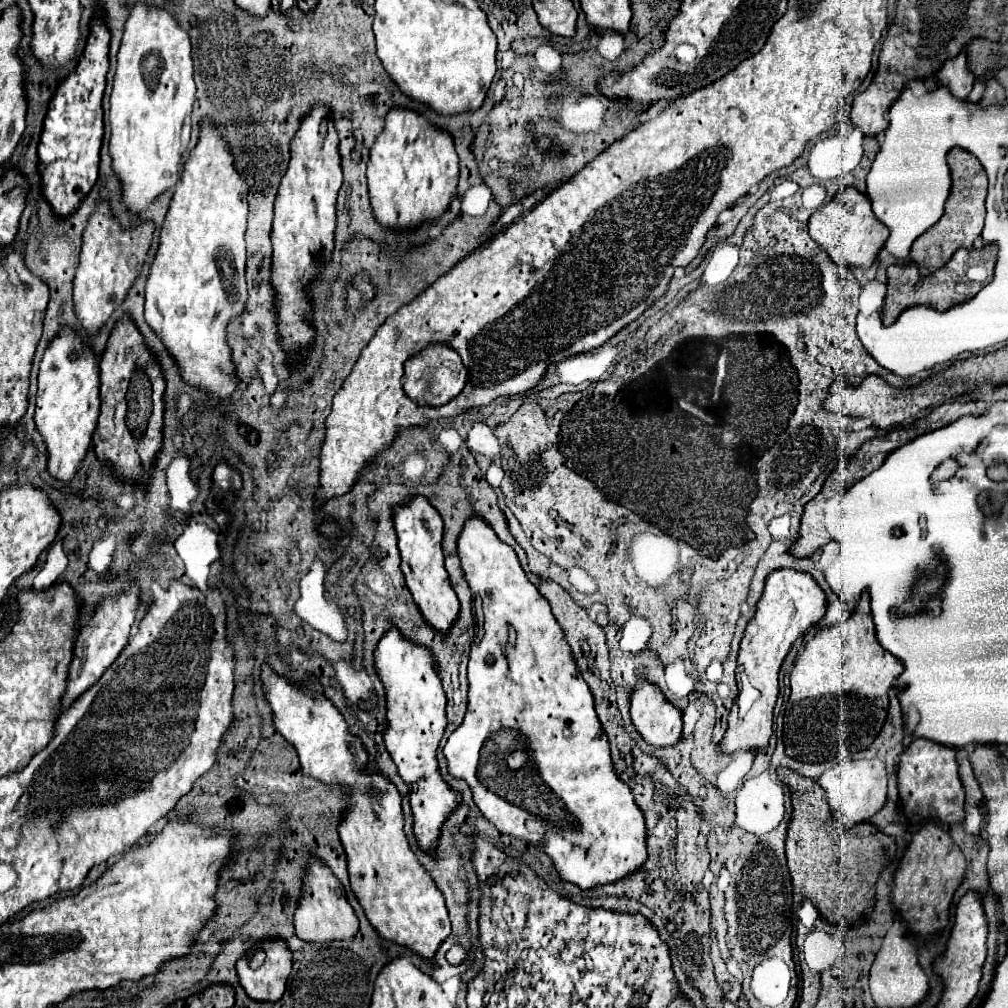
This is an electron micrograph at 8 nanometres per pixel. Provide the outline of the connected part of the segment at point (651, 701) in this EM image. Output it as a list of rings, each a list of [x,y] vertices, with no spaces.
[[[642,683],[642,687],[634,689],[630,707],[632,725],[642,735],[642,739],[656,749],[664,749],[680,741],[678,731],[672,731],[668,735],[666,713],[678,713],[678,709],[666,701],[666,697],[656,685]]]

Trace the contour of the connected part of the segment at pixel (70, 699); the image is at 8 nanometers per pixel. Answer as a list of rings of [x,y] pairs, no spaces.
[[[130,587],[124,595],[118,595],[114,599],[106,599],[98,607],[94,617],[88,621],[88,625],[82,627],[82,631],[76,637],[74,657],[72,657],[72,663],[68,669],[66,693],[60,699],[58,715],[62,715],[84,691],[88,691],[102,677],[102,673],[116,661],[118,653],[122,651],[122,647],[128,641],[128,633],[130,633],[130,627],[136,619],[136,611],[138,611],[138,589]]]

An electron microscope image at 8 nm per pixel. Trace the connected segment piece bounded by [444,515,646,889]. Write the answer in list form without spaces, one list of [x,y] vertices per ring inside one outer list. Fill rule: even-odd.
[[[482,515],[464,519],[458,535],[458,557],[464,579],[474,595],[474,625],[482,629],[484,635],[472,643],[470,651],[470,689],[464,721],[444,745],[448,775],[468,783],[474,803],[500,833],[522,839],[546,853],[564,881],[570,881],[580,889],[590,889],[598,883],[618,881],[626,877],[626,873],[630,875],[646,861],[644,819],[630,789],[612,769],[608,739],[602,733],[594,711],[592,693],[578,675],[572,651],[564,641],[564,633],[556,623],[548,601],[528,581],[514,549],[498,539]],[[500,731],[510,731],[508,737],[500,739],[496,751],[498,755],[504,753],[502,757],[506,759],[508,771],[480,769],[480,753],[484,743]],[[528,821],[536,821],[536,827],[540,827],[542,833],[532,833]]]

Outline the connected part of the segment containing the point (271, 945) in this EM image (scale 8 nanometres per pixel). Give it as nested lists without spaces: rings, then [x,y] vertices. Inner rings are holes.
[[[264,939],[254,947],[262,947],[266,951],[266,959],[258,969],[248,967],[248,951],[238,959],[236,971],[240,983],[250,999],[254,1001],[276,1001],[282,997],[286,989],[286,979],[292,969],[292,951],[284,939]]]

